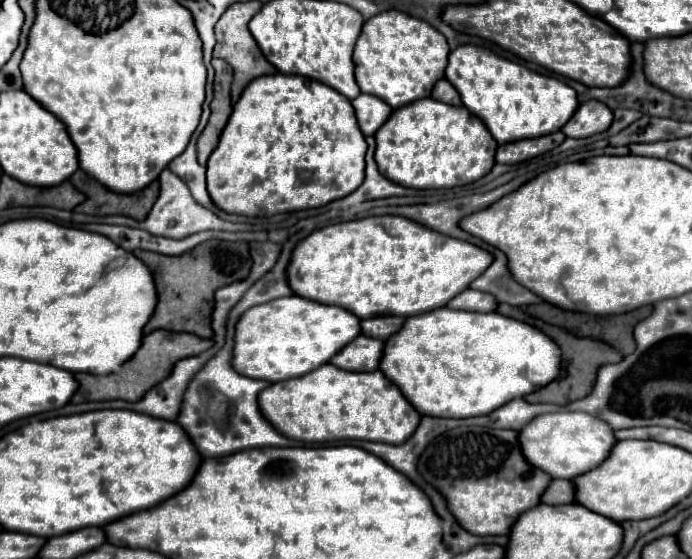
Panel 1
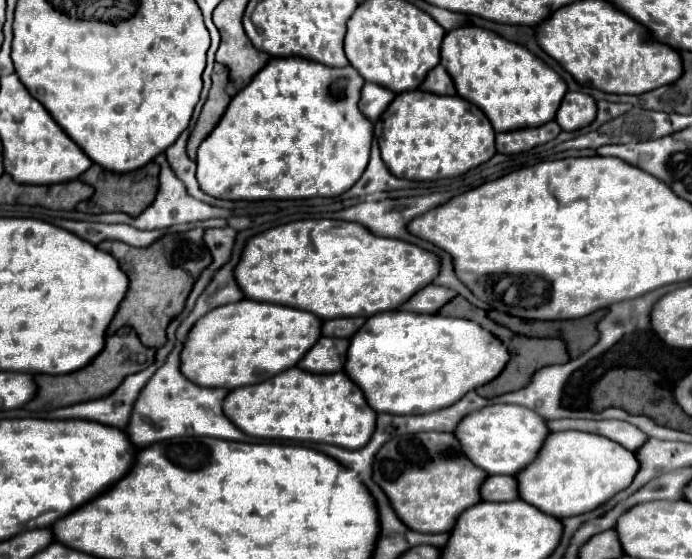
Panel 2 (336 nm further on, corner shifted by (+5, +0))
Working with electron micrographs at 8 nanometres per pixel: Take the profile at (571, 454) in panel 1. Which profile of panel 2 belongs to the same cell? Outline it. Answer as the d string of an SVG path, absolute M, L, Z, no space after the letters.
M487 405L481 411L471 411L465 419L461 419L453 435L461 439L465 455L469 455L469 459L473 459L473 463L477 463L477 467L481 467L487 475L517 475L535 459L545 437L549 435L549 429L545 419L527 407Z

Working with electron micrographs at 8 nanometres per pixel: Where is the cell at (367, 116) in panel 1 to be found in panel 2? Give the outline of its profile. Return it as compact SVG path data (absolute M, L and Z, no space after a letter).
M365 83L363 93L361 93L361 101L359 101L359 109L365 113L365 117L369 117L371 121L377 121L381 117L381 113L385 111L385 107L393 101L395 93L377 85L377 83Z

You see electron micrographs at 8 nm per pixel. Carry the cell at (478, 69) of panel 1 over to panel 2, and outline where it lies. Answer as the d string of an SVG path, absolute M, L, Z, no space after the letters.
M483 27L447 31L441 43L441 65L449 71L457 93L469 103L477 103L497 133L539 127L553 121L567 93L565 81L543 59Z

